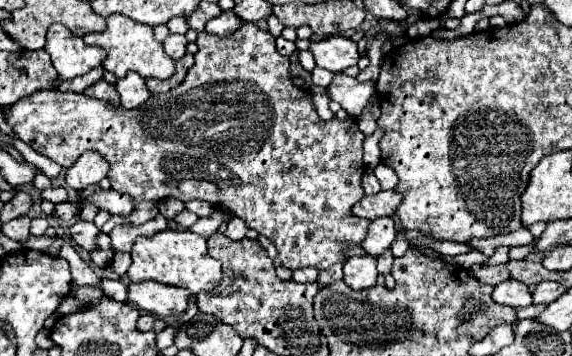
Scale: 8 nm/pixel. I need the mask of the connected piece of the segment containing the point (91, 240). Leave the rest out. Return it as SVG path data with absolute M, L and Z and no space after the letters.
M77 221L71 225L71 239L83 247L85 251L91 251L91 249L97 249L95 245L95 239L99 235L99 229L95 227L95 223L89 223L89 221Z

